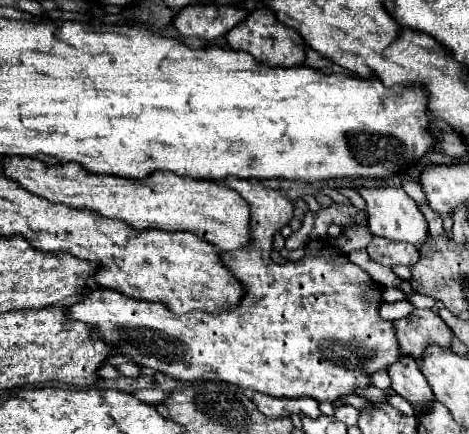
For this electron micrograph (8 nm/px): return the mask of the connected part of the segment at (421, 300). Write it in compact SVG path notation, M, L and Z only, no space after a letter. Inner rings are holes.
M418 293L405 295L405 299L407 299L415 308L431 309L435 305L435 299Z

